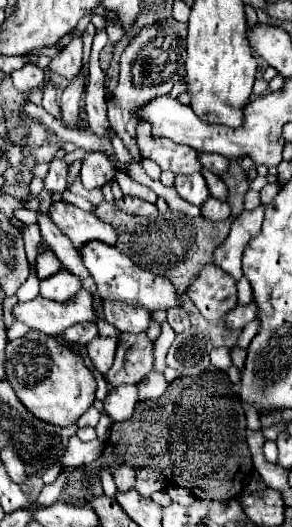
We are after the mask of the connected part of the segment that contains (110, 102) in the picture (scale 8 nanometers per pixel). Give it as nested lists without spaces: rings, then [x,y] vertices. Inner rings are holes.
[[[173,17],[143,27],[121,53],[119,85],[107,97],[107,117],[115,133],[123,139],[123,143],[131,151],[133,161],[141,159],[139,149],[135,145],[137,115],[149,101],[167,95],[173,83],[185,77],[185,53],[187,53],[187,25],[175,21]]]

